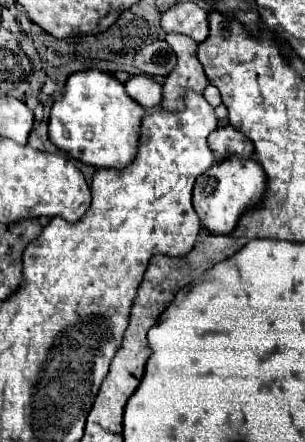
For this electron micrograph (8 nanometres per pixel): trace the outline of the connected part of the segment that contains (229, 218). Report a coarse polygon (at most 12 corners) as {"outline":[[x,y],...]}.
{"outline":[[227,158],[201,174],[193,206],[211,234],[229,234],[263,200],[253,158]]}

